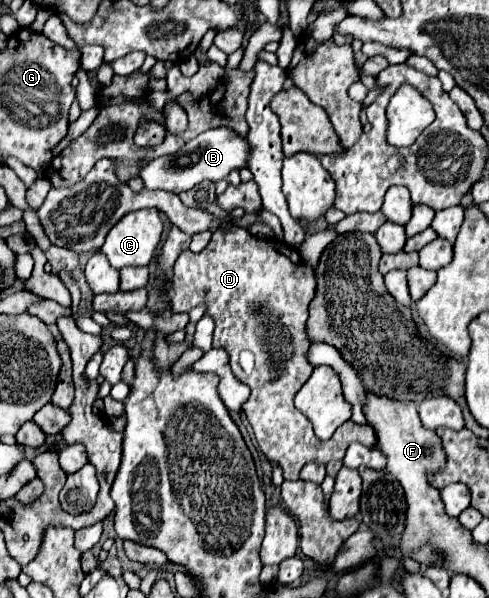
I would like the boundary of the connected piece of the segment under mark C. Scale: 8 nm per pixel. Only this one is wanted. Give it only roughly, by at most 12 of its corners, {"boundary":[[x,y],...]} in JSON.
{"boundary":[[157,208],[129,212],[99,248],[117,270],[147,266],[163,224]]}

